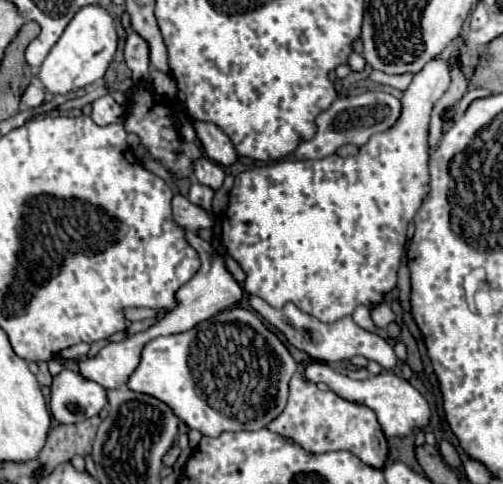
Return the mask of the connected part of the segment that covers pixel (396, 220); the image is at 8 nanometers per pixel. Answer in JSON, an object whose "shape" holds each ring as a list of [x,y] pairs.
{"shape":[[[442,59],[430,61],[418,75],[414,75],[410,87],[404,91],[402,97],[402,119],[390,129],[384,131],[382,135],[372,135],[366,145],[360,147],[358,155],[352,157],[340,157],[340,155],[330,155],[318,161],[278,161],[274,165],[264,165],[264,167],[254,167],[250,171],[244,171],[236,177],[234,187],[230,191],[230,203],[226,209],[226,215],[222,219],[222,241],[228,249],[228,253],[240,263],[240,267],[246,273],[246,283],[244,291],[250,295],[258,295],[264,301],[268,301],[272,307],[282,309],[286,303],[294,303],[300,311],[326,321],[334,323],[340,317],[352,315],[356,305],[378,305],[386,293],[390,293],[396,287],[396,273],[400,267],[400,259],[404,255],[404,245],[406,245],[406,225],[412,221],[414,213],[418,211],[418,205],[422,201],[422,195],[426,195],[426,183],[428,183],[428,121],[430,121],[430,111],[432,105],[446,93],[450,87],[450,75],[448,75],[448,63]]]}

